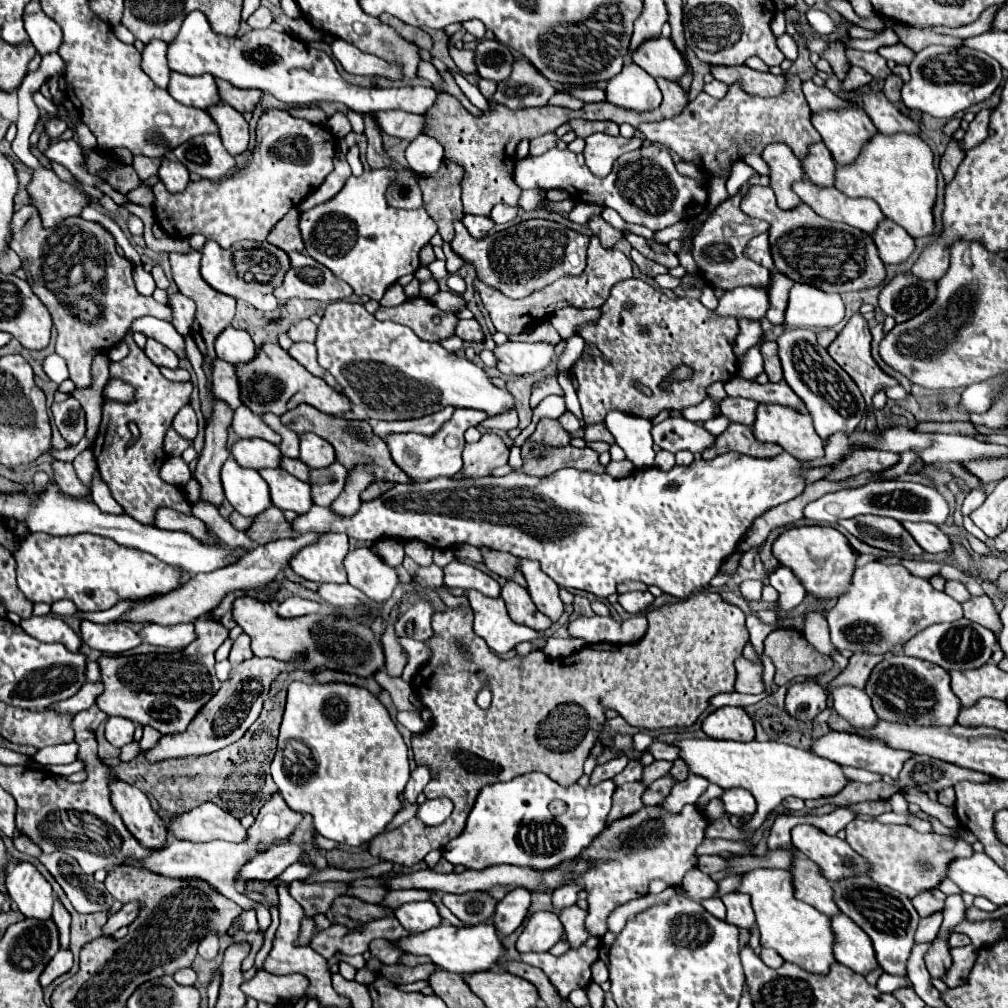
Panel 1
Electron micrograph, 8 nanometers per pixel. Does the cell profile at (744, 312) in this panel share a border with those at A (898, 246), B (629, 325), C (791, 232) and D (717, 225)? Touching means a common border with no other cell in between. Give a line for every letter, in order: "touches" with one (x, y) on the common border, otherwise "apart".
A: apart
B: touches (723, 316)
C: apart
D: touches (746, 285)

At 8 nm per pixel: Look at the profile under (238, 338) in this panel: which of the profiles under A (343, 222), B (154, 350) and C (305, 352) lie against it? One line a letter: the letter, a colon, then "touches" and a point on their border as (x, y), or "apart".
A: apart
B: apart
C: apart

